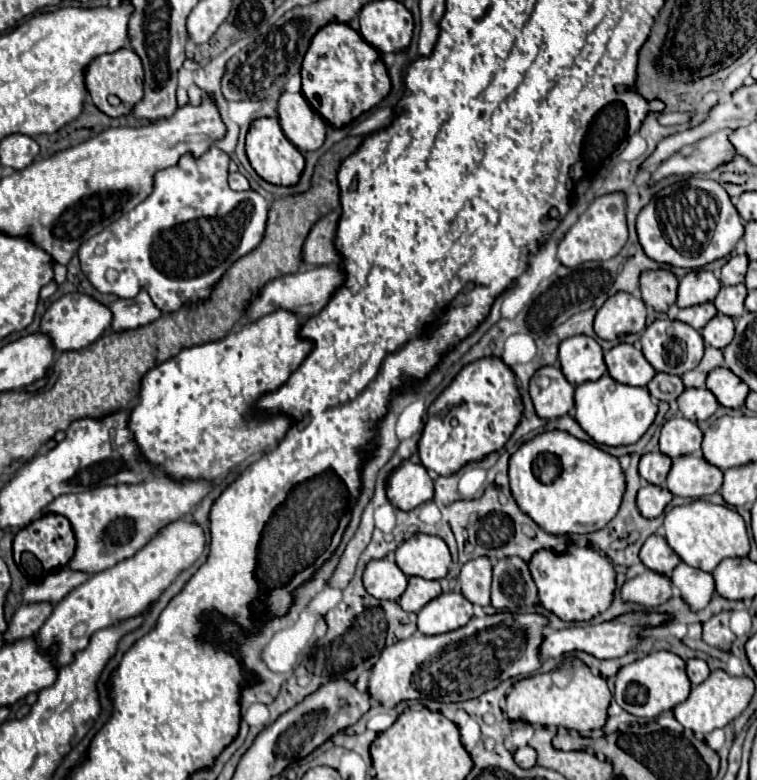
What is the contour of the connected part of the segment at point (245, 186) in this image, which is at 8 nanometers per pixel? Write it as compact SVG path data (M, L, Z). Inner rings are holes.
M241 172L229 174L229 186L231 186L233 190L237 190L237 192L241 192L241 190L249 190L249 182L247 182L247 178L245 178Z

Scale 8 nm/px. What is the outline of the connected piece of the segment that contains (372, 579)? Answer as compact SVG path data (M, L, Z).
M387 558L371 560L363 572L363 584L373 598L397 602L407 588L407 576Z

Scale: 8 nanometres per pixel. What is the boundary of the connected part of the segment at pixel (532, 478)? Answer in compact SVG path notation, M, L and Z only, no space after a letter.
M543 432L509 458L509 486L517 506L547 534L591 534L619 510L625 476L619 460L567 432Z

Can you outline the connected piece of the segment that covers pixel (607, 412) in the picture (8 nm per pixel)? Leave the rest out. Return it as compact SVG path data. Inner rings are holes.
M603 374L595 382L583 382L575 388L575 420L597 442L605 446L629 446L635 444L647 428L653 424L657 404L651 400L645 388L635 388L615 382L609 374Z

